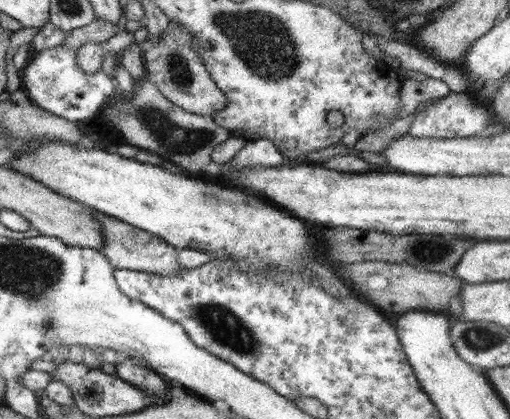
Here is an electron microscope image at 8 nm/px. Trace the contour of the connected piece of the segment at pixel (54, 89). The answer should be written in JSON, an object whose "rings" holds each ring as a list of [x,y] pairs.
{"rings":[[[65,45],[36,53],[21,70],[21,88],[39,108],[77,124],[90,124],[93,118],[100,119],[106,102],[118,94],[118,86],[113,84],[113,79],[102,68],[94,73],[85,72],[79,66],[77,53]]]}

